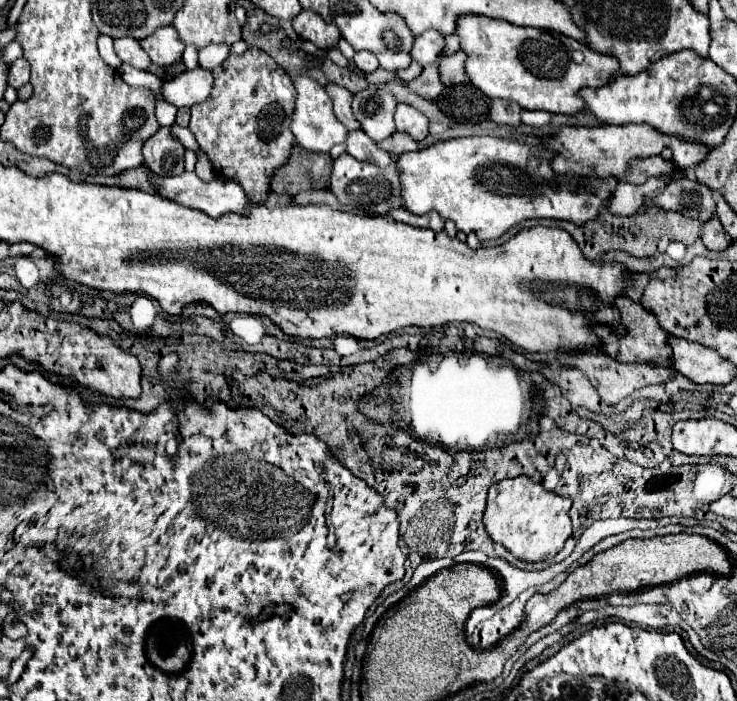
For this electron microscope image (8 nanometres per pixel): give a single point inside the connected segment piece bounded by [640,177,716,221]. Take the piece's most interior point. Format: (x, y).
(690, 198)

